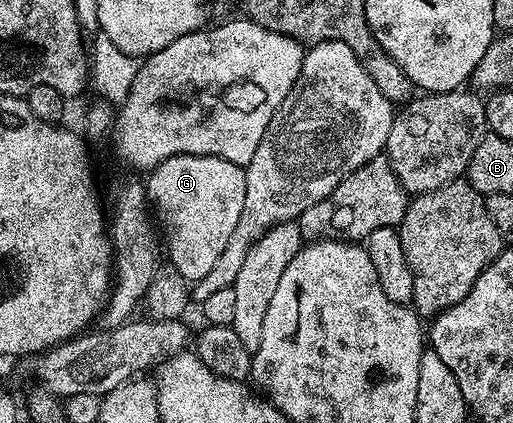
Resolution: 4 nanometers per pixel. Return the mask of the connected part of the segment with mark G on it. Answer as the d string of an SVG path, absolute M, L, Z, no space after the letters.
M183 153L158 163L150 170L147 177L146 200L162 230L167 260L174 267L178 267L178 271L182 271L182 275L189 283L198 282L214 267L218 255L222 255L226 243L230 243L230 235L234 232L238 218L242 216L242 207L246 203L244 169L221 157Z

